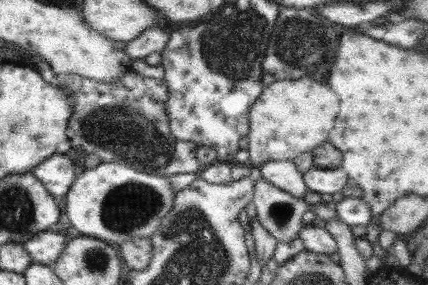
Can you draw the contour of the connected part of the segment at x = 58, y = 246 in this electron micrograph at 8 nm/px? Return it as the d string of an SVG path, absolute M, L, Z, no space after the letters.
M49 229L34 235L23 244L23 249L30 255L34 263L51 266L64 250L66 237L58 235L58 231Z

